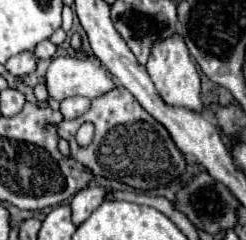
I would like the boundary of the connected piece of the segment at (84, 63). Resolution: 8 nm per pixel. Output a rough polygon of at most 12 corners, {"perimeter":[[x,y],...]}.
{"perimeter":[[90,48],[52,58],[46,90],[58,102],[96,98],[116,86]]}

